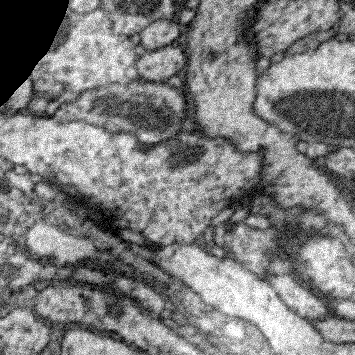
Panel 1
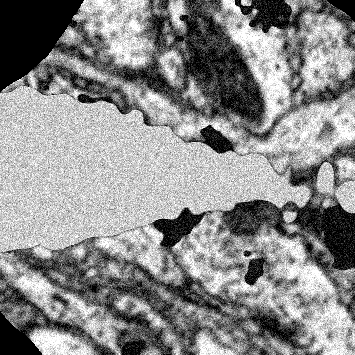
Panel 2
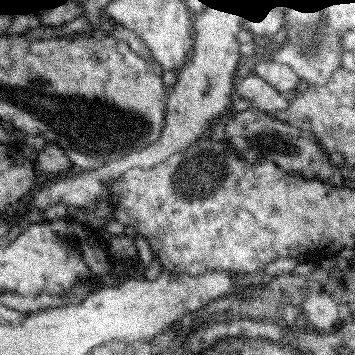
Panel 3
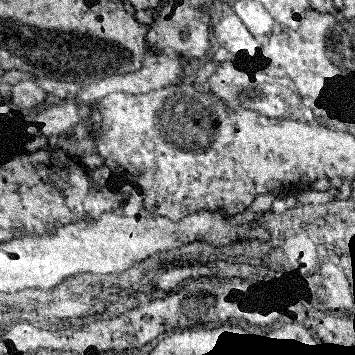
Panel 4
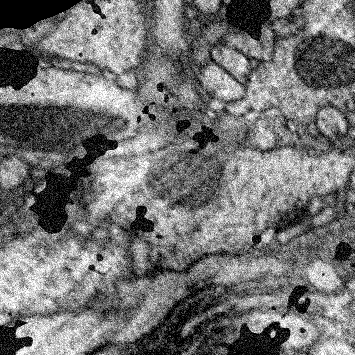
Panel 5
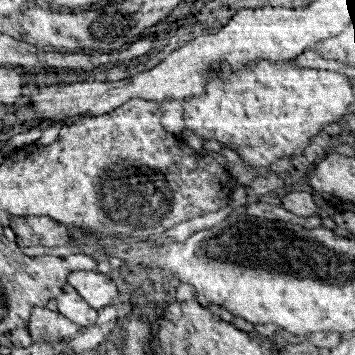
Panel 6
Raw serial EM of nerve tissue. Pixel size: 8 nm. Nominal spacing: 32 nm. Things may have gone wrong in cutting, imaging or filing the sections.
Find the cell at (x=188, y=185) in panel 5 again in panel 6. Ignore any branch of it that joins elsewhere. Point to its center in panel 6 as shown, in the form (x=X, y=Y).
(x=120, y=171)

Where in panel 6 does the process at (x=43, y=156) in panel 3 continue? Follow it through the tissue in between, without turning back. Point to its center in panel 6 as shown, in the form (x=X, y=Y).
(x=300, y=203)

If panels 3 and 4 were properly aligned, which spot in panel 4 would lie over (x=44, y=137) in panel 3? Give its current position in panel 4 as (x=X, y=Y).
(x=20, y=73)

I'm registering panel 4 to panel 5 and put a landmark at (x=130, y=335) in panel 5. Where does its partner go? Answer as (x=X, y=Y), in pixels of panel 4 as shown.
(x=102, y=266)

